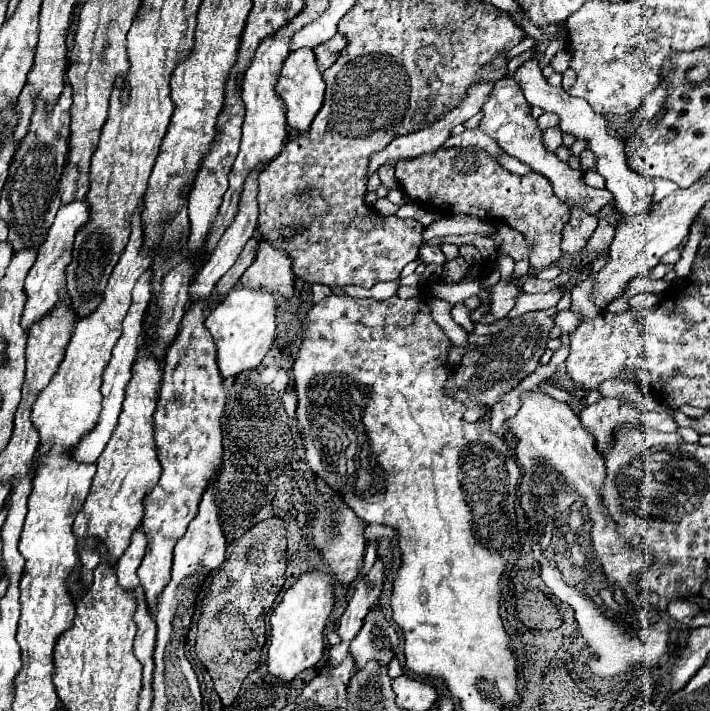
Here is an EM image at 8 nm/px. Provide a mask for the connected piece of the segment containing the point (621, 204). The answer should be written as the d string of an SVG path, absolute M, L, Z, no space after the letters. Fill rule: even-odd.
M535 56L529 62L525 62L521 68L517 68L511 74L511 78L519 84L525 100L531 106L539 106L539 108L543 108L543 112L553 112L559 116L557 128L563 134L573 134L577 140L587 142L587 150L591 150L597 158L597 172L605 178L605 188L615 196L615 206L623 214L643 214L645 210L649 210L649 206L653 204L653 184L649 178L635 174L627 166L627 158L623 152L625 144L623 144L623 140L619 140L607 132L607 120L601 114L593 112L593 108L583 98L575 98L575 96L567 94L563 88L549 86L541 74L539 64L535 62Z

